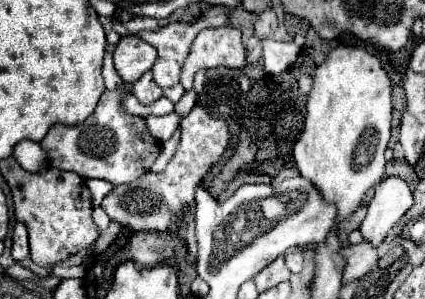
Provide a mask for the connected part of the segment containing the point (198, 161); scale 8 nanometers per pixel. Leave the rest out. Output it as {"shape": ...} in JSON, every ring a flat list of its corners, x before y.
{"shape":[[195,105,181,121,181,141,179,141,177,153,169,161,167,169,159,175,147,173,131,183,113,187,113,191,103,199,101,209,109,215,111,221,125,225,133,231,141,231,141,229,163,231,163,229,169,229,171,225,173,227,177,225,179,235,185,239,185,243,189,247,191,263,195,263,195,255,197,255,195,221,193,221,195,187,207,175,209,167,215,161,219,161,227,143,229,143,229,131,227,131,225,120,221,117,213,118,203,107]]}

